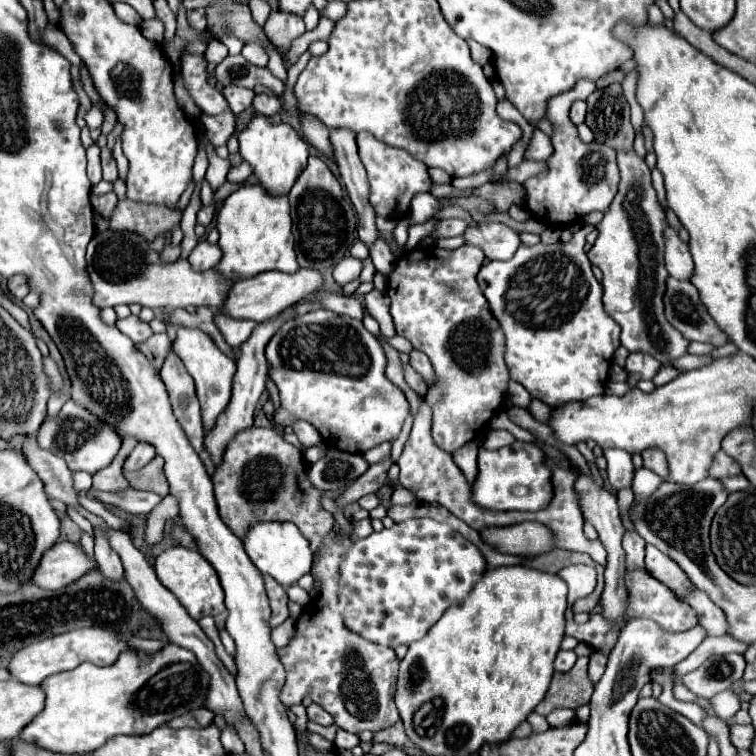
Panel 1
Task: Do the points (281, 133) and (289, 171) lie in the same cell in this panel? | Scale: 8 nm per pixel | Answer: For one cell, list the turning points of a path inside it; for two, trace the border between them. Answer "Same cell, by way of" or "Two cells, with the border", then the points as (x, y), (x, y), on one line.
Same cell, by way of (291, 168)

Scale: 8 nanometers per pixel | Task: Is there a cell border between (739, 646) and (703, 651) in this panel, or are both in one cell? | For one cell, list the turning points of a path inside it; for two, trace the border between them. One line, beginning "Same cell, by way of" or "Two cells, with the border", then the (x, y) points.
Same cell, by way of (721, 644)

